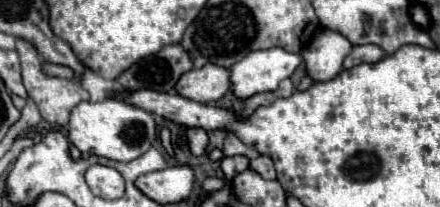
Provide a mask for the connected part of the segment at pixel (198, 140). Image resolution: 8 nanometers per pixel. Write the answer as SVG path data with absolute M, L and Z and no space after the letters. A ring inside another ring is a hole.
M191 128L191 130L187 130L187 146L189 146L189 150L195 154L195 156L201 156L201 154L205 154L207 152L207 142L209 142L209 138L207 138L207 132L203 130L203 128Z

